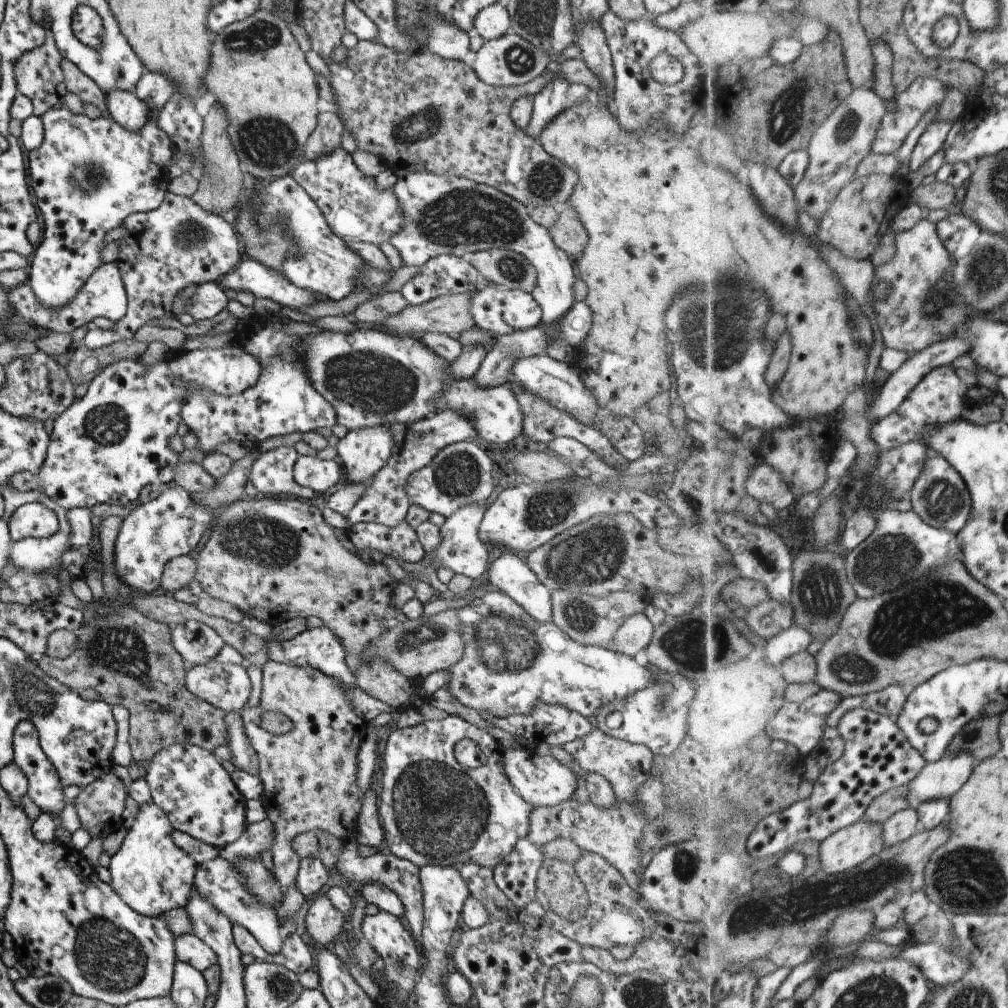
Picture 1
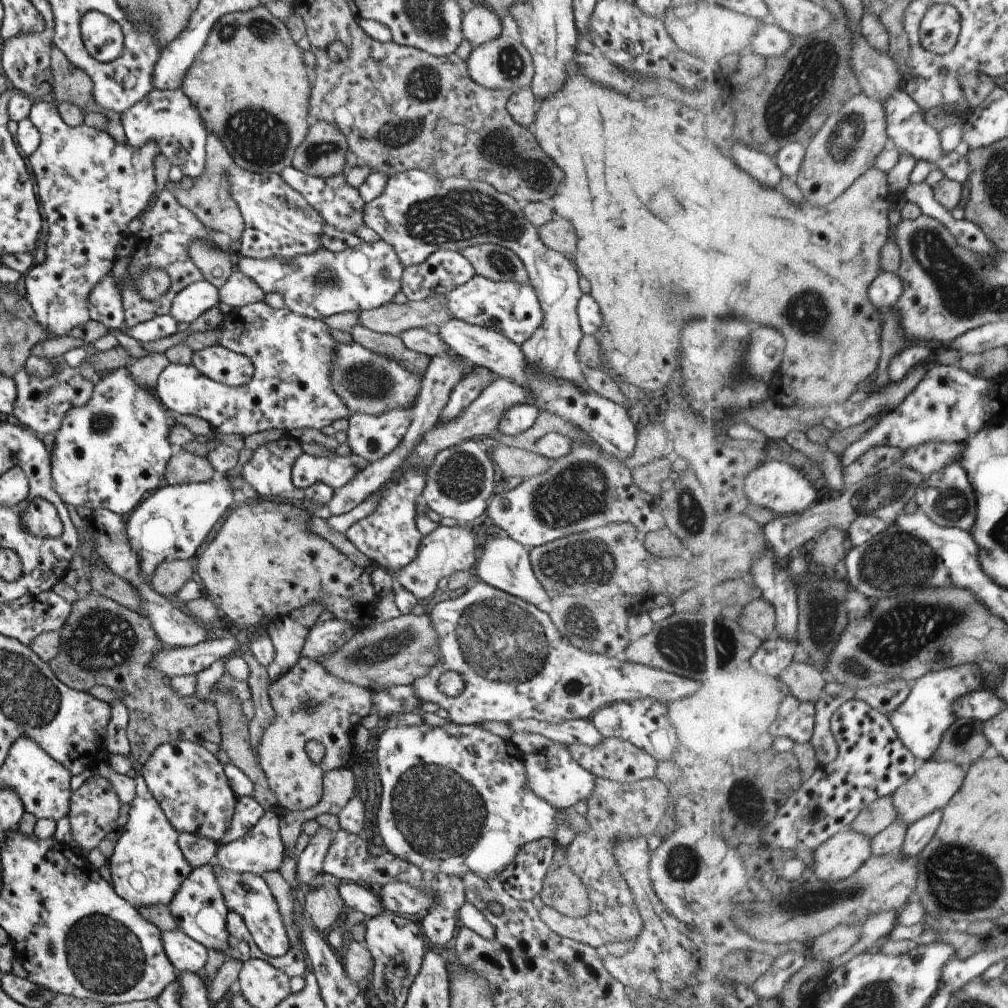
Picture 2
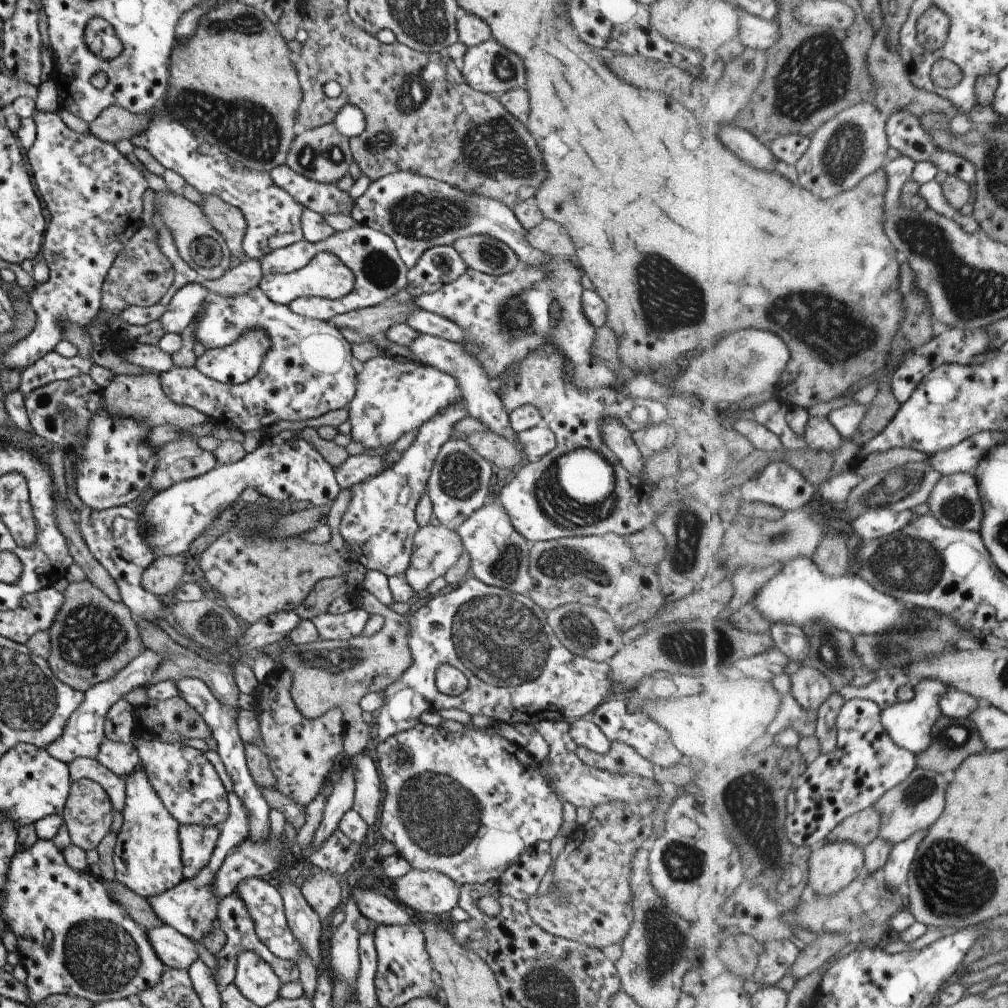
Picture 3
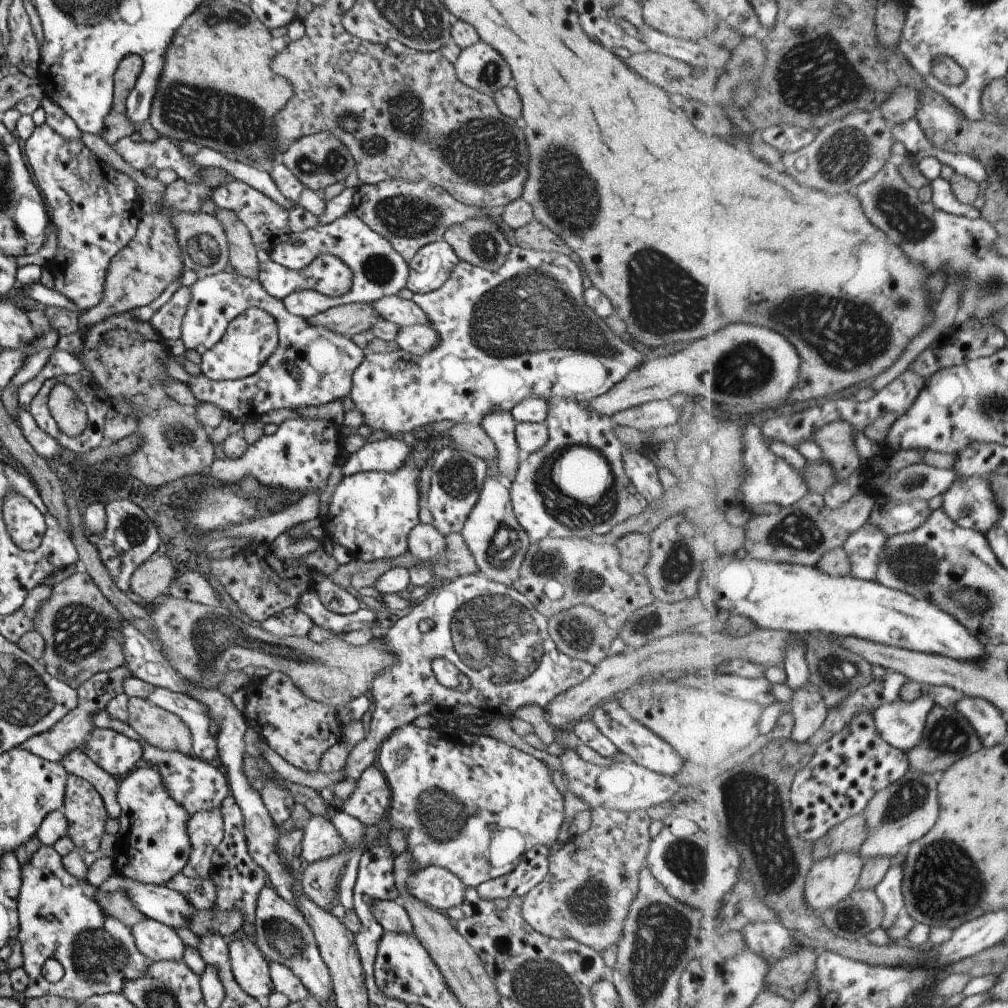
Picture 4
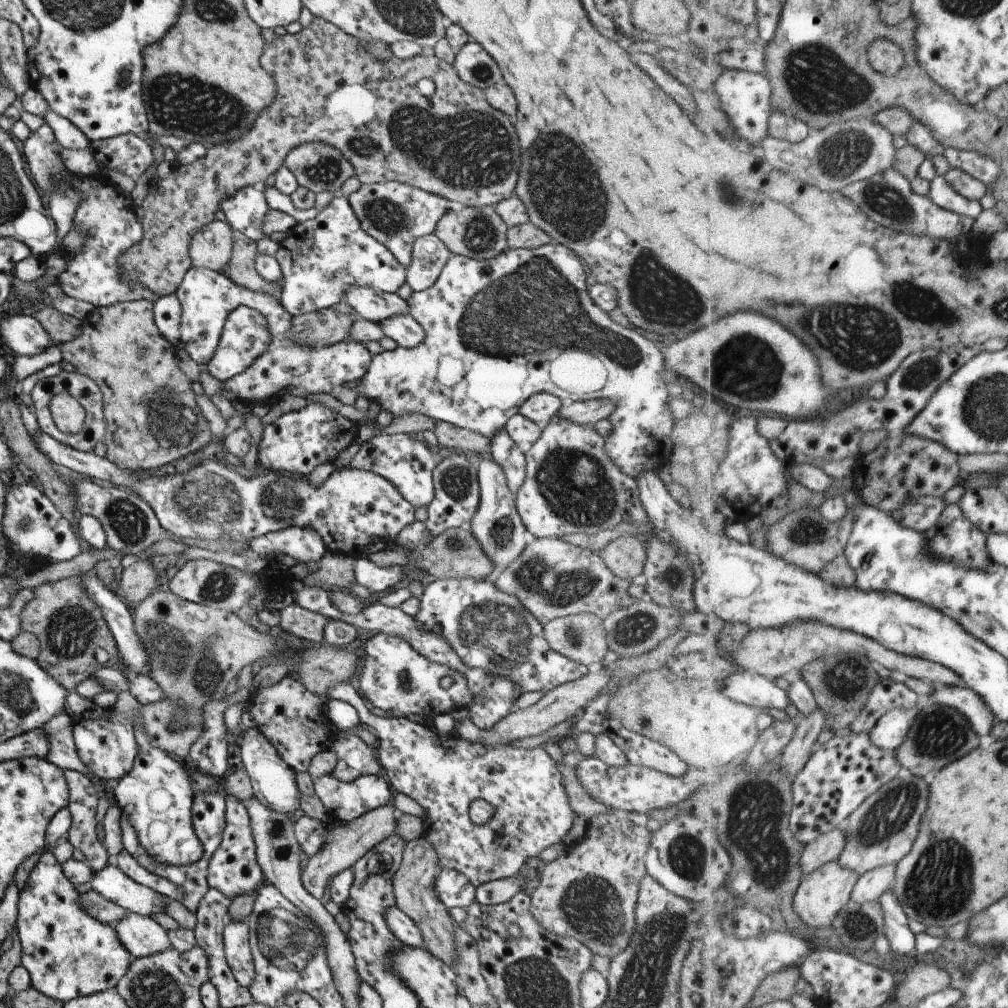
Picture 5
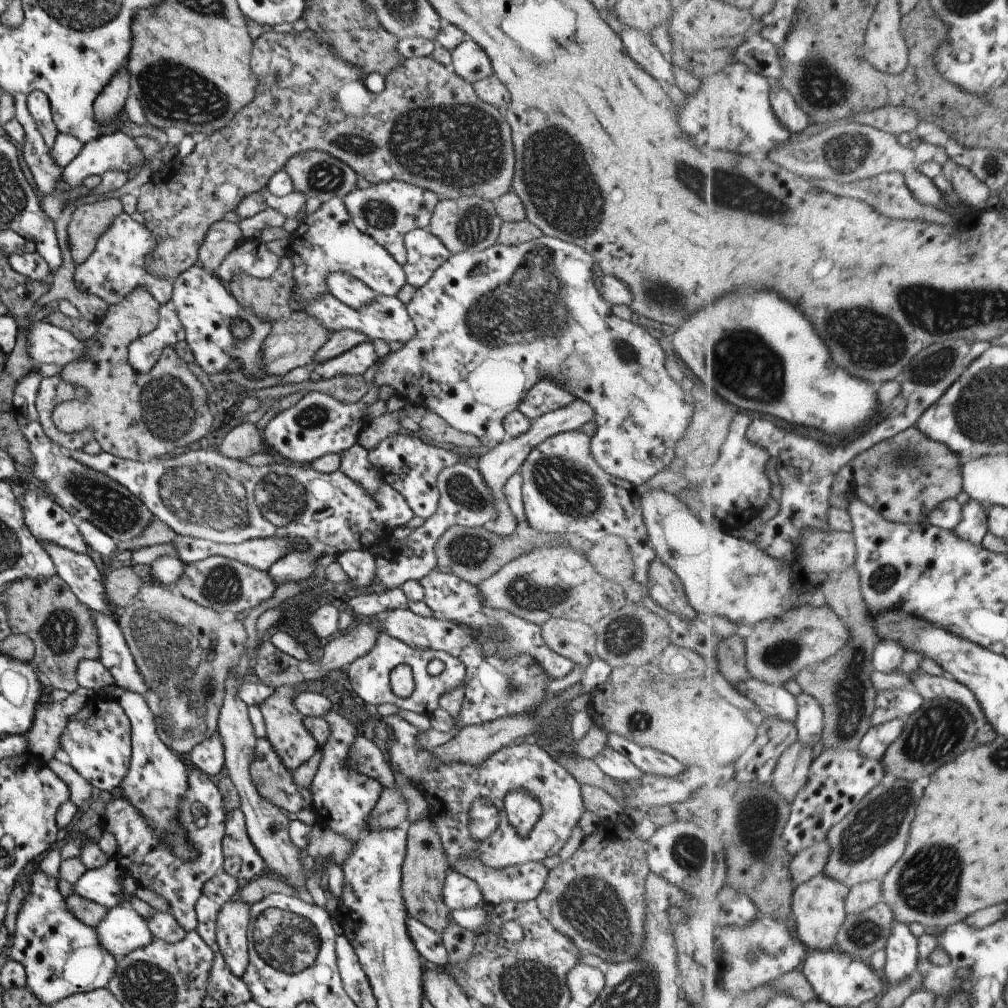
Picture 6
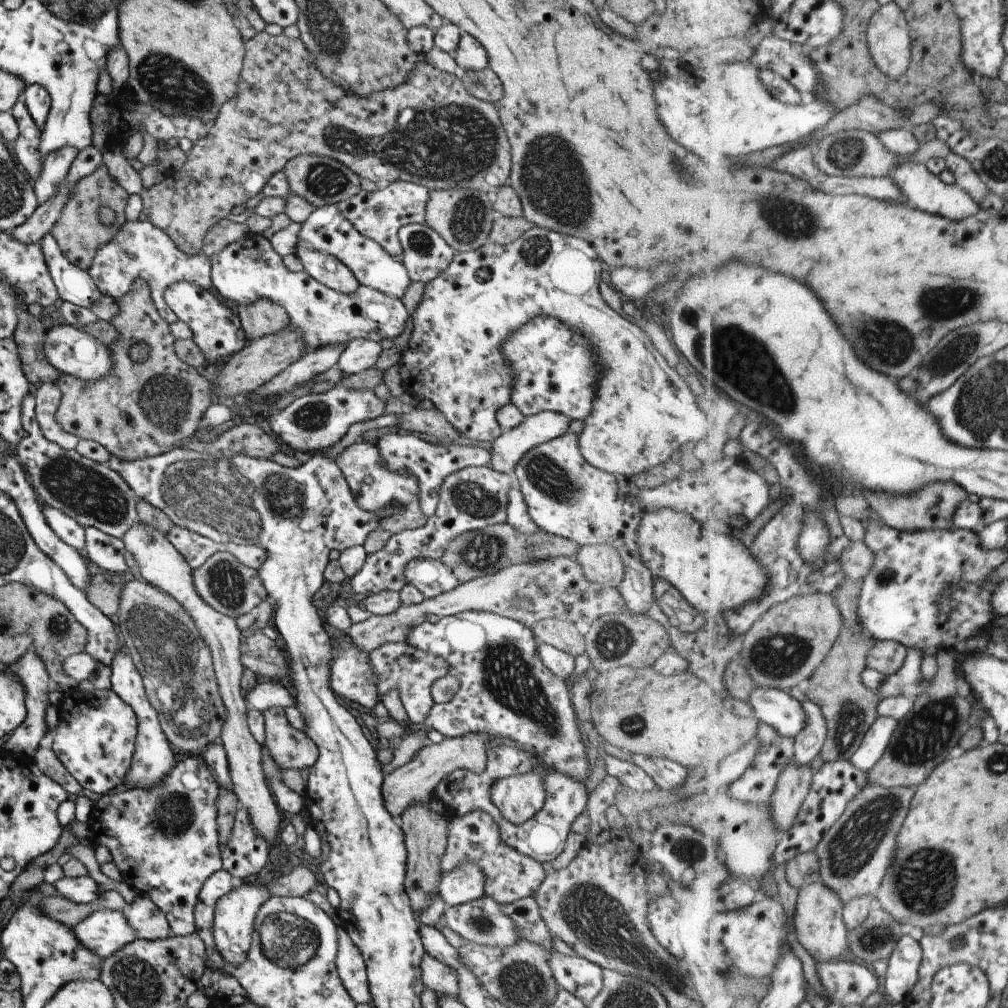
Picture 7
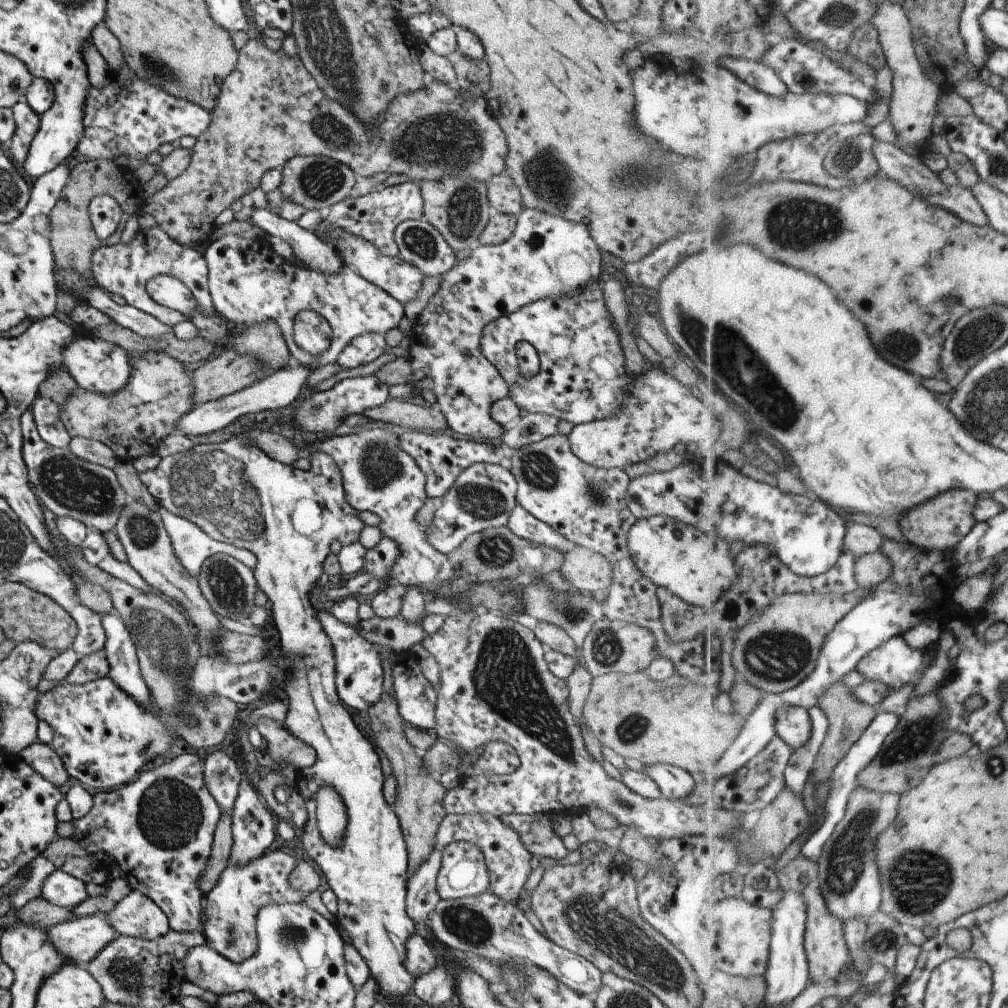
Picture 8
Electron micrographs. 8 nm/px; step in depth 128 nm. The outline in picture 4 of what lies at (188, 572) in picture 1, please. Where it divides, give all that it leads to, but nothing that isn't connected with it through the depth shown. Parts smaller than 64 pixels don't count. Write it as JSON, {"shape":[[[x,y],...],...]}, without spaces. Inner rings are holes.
{"shape":[[[153,553],[131,574],[129,591],[145,603],[156,603],[167,595],[168,586],[179,570],[171,565],[167,555]]]}

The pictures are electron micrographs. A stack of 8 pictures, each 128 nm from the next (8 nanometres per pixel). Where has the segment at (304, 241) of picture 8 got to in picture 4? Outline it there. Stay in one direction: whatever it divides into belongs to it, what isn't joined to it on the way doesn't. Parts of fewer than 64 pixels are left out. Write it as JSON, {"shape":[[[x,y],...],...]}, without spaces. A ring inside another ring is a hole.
{"shape":[[[396,295],[379,298],[371,303],[371,308],[377,312],[381,319],[397,324],[399,327],[404,326],[431,326],[427,316],[421,312],[411,299],[401,299]]]}

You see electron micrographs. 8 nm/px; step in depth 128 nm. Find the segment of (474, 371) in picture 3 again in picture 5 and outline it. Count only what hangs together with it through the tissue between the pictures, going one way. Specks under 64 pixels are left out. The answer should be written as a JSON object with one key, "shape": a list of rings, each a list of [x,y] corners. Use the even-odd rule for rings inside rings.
{"shape":[[[408,314],[393,316],[393,318],[387,318],[387,320],[381,320],[378,324],[381,332],[394,340],[397,347],[415,348],[425,338],[423,328]],[[503,426],[491,438],[489,453],[493,462],[499,463],[499,468],[503,470],[503,476],[505,476],[507,488],[515,496],[517,488],[525,476],[524,453],[509,438],[509,434],[503,430]]]}

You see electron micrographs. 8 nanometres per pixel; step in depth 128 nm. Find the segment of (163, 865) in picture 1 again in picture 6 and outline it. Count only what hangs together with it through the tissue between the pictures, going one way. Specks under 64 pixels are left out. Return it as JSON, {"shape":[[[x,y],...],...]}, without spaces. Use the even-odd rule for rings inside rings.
{"shape":[[[125,689],[117,690],[115,695],[116,701],[130,722],[131,744],[129,766],[118,786],[119,796],[125,798],[141,814],[141,818],[147,820],[147,824],[159,836],[159,842],[163,840],[165,846],[171,848],[171,854],[175,858],[193,862],[197,858],[197,850],[187,842],[185,830],[179,826],[179,818],[177,818],[179,800],[183,798],[183,794],[187,790],[187,768],[181,759],[177,758],[171,749],[157,738],[153,713],[149,712],[148,703],[144,697]]]}

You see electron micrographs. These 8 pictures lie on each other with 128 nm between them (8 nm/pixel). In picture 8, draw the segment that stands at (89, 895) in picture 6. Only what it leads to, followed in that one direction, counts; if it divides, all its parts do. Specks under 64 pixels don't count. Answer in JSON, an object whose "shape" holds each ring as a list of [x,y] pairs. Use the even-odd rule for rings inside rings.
{"shape":[[[55,869],[43,880],[38,896],[55,906],[72,909],[87,898],[87,892],[81,880]]]}

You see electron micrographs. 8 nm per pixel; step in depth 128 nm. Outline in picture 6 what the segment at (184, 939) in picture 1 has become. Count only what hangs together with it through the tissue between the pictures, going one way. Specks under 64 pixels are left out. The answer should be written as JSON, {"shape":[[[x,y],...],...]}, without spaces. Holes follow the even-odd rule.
{"shape":[[[125,903],[107,909],[107,914],[93,930],[103,950],[111,952],[115,959],[147,946],[154,939],[147,928],[147,920]]]}

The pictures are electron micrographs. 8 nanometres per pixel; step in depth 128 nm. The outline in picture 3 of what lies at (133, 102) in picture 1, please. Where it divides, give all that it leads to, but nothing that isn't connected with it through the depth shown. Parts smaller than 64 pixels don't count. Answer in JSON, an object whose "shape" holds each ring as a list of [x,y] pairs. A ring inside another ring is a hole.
{"shape":[[[162,100],[151,109],[155,113],[151,128],[132,137],[133,146],[145,149],[164,169],[178,174],[185,185],[191,186],[200,195],[214,195],[227,205],[237,208],[246,223],[242,250],[248,259],[261,259],[274,249],[291,245],[302,238],[300,215],[303,209],[287,192],[274,186],[267,172],[245,168],[233,168],[224,154],[202,156],[196,152],[199,140],[173,117],[164,112]]]}

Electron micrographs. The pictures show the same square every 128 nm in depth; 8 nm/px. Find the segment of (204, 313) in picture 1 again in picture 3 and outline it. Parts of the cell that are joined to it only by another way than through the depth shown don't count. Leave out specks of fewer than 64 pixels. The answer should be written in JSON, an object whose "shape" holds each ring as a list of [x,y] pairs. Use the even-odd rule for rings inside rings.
{"shape":[[[198,281],[185,284],[169,300],[165,311],[158,320],[165,333],[181,335],[196,316],[207,290]]]}

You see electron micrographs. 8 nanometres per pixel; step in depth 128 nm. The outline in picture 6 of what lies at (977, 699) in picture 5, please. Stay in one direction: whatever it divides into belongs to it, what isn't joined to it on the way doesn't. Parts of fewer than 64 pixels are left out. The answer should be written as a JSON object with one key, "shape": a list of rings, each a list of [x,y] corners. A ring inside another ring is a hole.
{"shape":[[[919,674],[913,678],[913,688],[921,694],[925,700],[936,698],[947,698],[963,704],[981,726],[987,722],[986,714],[977,700],[975,693],[961,684],[957,679],[950,676],[931,676],[930,674]]]}

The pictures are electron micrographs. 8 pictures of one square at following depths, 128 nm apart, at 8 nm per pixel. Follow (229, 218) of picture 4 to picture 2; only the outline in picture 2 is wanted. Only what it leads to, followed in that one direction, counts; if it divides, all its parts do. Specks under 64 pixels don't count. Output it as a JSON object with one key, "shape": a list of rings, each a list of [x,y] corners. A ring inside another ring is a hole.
{"shape":[[[207,134],[204,145],[205,163],[203,175],[195,179],[192,188],[187,191],[171,187],[168,192],[182,208],[191,212],[199,223],[205,228],[220,232],[237,242],[240,240],[244,225],[234,201],[230,198],[228,183],[226,182],[226,170],[233,165],[231,158],[220,141],[213,134]]]}

